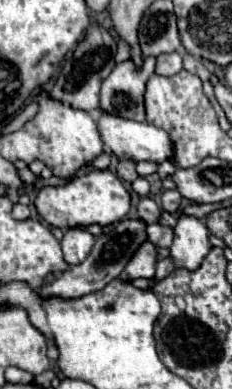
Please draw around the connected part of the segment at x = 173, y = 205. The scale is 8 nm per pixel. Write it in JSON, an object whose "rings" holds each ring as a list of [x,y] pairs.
{"rings":[[[165,190],[163,196],[161,196],[161,202],[163,202],[163,210],[165,212],[175,214],[181,208],[181,194],[177,190]]]}

